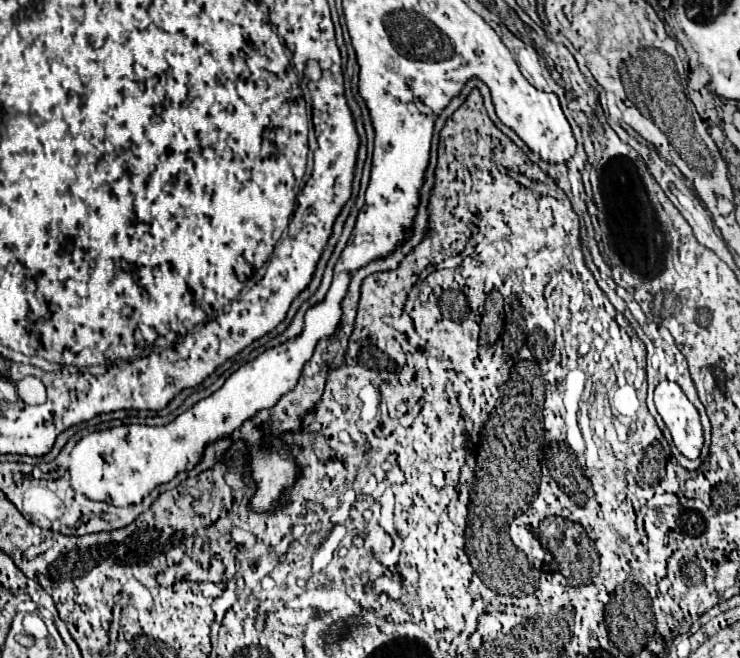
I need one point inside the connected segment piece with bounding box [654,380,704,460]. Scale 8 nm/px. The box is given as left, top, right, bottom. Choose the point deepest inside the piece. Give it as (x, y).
(679, 414)

